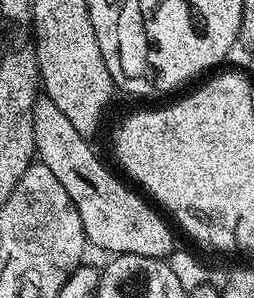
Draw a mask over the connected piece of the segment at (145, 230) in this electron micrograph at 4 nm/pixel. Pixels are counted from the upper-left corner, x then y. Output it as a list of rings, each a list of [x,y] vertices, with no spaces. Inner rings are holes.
[[[39,98],[34,107],[34,117],[37,158],[45,167],[52,169],[56,181],[60,181],[68,197],[72,197],[72,205],[76,205],[76,213],[80,213],[86,242],[91,248],[110,251],[111,256],[139,255],[166,259],[173,254],[176,242],[170,232],[171,224],[164,218],[163,212],[151,206],[133,186],[125,187],[98,160],[97,153],[90,148],[91,140],[76,133],[76,125],[72,125],[72,121],[56,109],[52,100]]]

